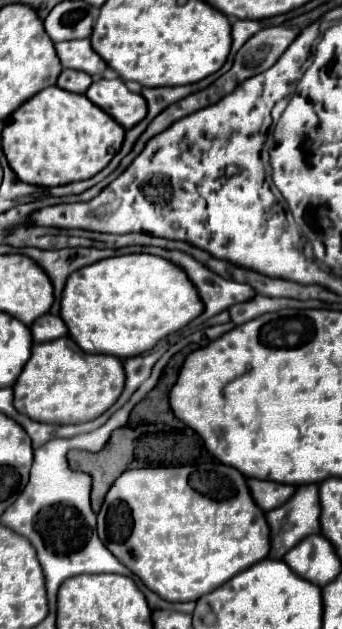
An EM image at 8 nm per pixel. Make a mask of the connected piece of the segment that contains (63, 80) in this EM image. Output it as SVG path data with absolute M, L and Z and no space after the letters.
M64 70L56 82L56 86L60 86L62 90L68 90L68 92L78 92L78 94L84 94L86 88L90 88L90 84L94 82L94 78L86 72L80 72L80 70Z

